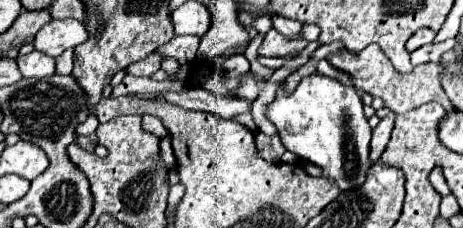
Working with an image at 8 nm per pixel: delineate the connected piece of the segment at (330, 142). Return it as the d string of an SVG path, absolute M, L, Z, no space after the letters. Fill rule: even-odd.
M307 75L291 95L279 87L275 101L267 109L267 117L275 123L283 147L317 165L323 171L323 179L341 191L351 191L365 183L367 171L373 165L369 161L371 127L363 115L361 97L353 87L345 87L325 75Z

